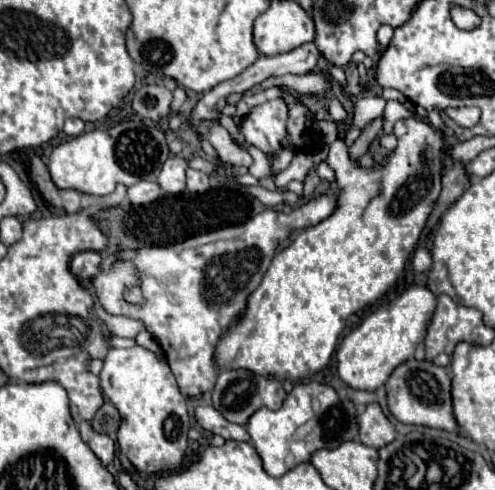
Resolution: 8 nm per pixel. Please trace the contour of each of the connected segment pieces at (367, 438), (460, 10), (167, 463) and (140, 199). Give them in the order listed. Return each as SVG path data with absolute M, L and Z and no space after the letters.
M369 404L359 414L359 440L371 448L383 448L383 444L391 444L395 440L395 426L383 414L379 404Z
M451 6L451 18L453 18L455 26L461 30L471 30L471 28L479 26L479 16L463 6Z
M141 346L111 348L99 378L105 398L115 404L121 414L117 440L119 450L127 454L131 464L147 474L181 468L189 446L189 412L169 366Z
M137 182L129 188L129 202L135 206L145 206L155 202L161 196L161 188L157 182Z

